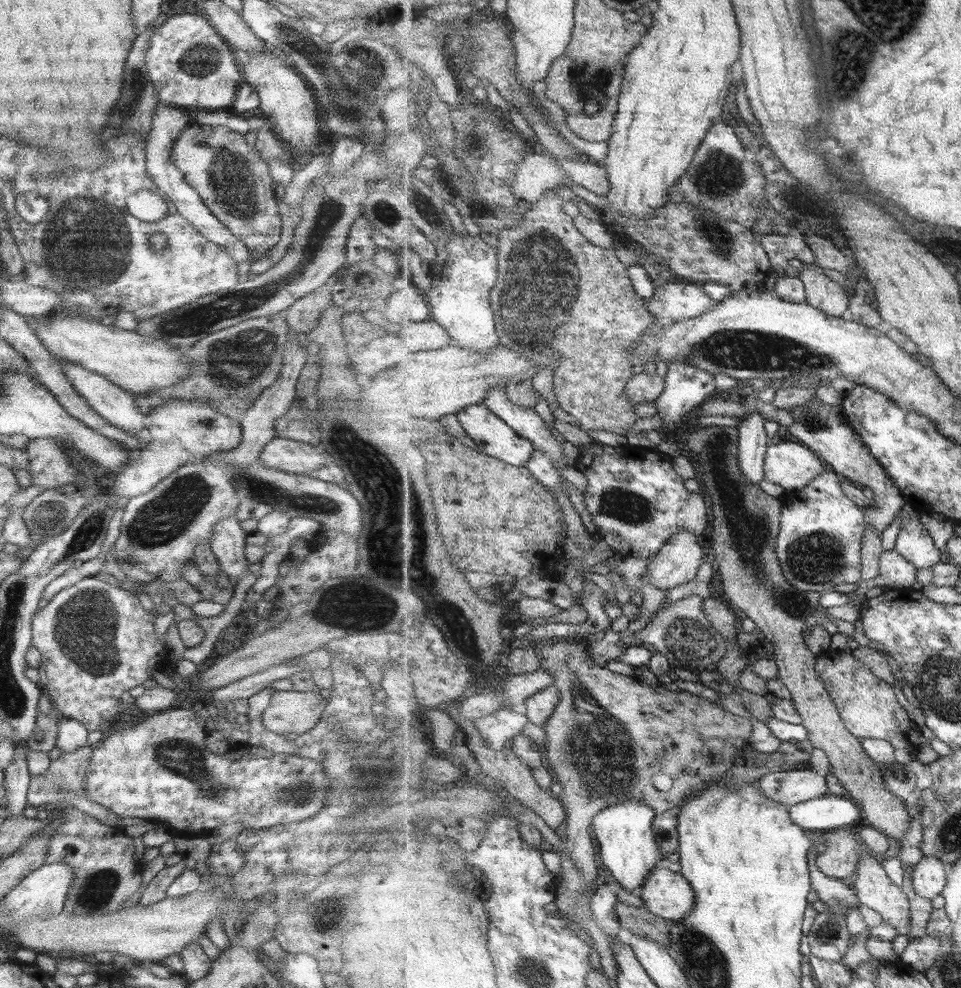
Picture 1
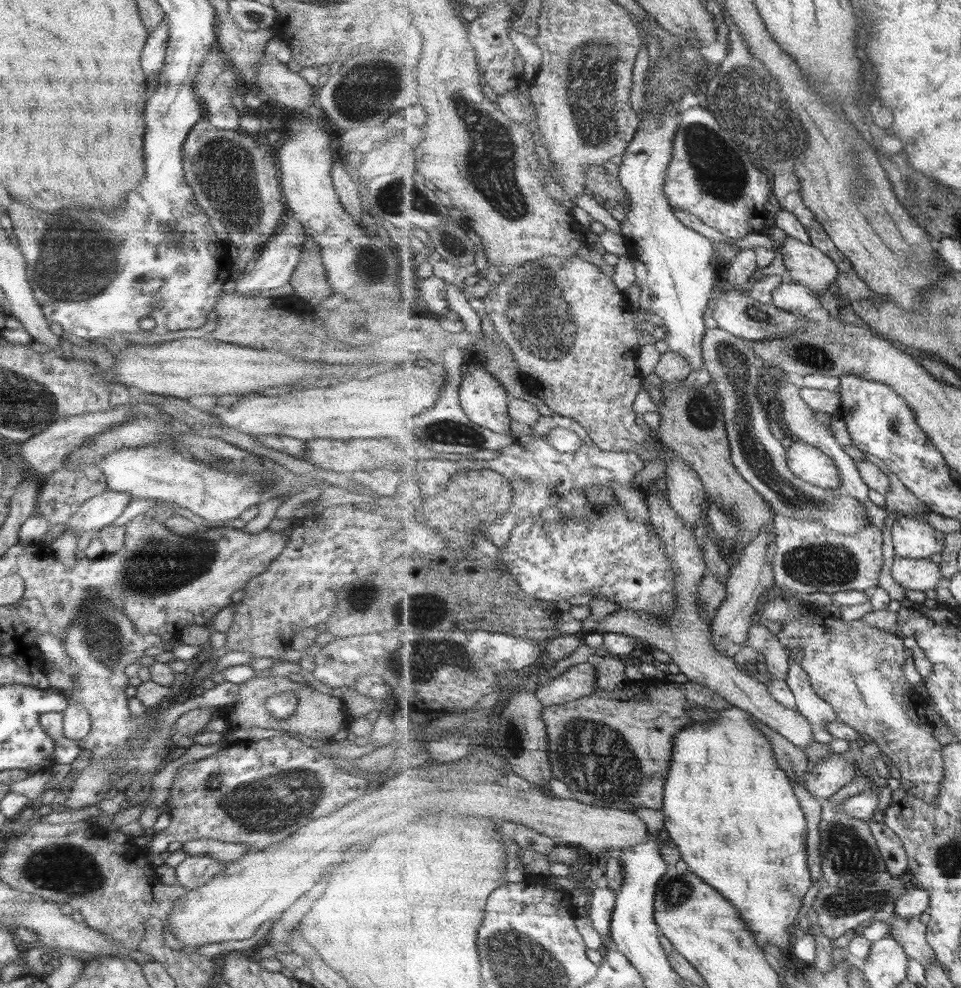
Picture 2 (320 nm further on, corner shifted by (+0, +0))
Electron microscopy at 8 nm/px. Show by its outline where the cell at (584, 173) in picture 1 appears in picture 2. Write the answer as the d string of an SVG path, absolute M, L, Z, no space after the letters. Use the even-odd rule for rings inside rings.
M693 107L681 114L680 129L674 138L674 160L668 167L663 192L671 206L690 212L704 224L734 239L747 234L763 233L767 211L765 204L773 196L774 175L762 161L755 161L749 149L741 146L734 135L719 125L719 120L707 108Z

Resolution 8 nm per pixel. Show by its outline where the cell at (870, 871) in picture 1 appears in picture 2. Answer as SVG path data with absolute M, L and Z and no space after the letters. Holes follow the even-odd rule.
M893 913L888 922L892 924L891 936L903 945L909 958L918 961L926 970L936 958L936 952L927 940L927 924L919 917L905 918Z

